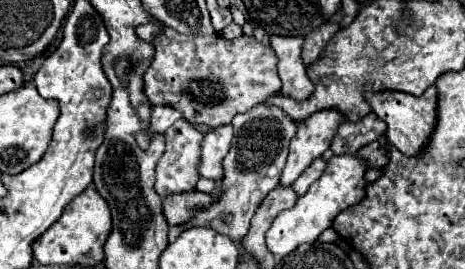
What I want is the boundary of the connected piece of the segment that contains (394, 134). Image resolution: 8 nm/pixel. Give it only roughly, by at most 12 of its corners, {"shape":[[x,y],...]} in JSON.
{"shape":[[437,87],[367,93],[387,141],[421,155],[437,125]]}

